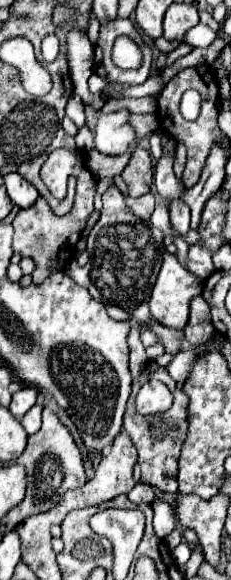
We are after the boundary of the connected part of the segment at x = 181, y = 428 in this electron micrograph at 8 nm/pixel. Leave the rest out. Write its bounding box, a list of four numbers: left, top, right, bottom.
[124,362,188,494]

